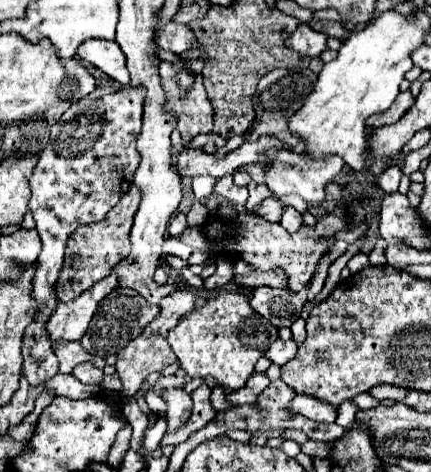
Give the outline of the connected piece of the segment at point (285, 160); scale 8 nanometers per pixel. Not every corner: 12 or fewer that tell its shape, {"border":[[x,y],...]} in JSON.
{"border":[[272,151],[268,189],[318,205],[344,169],[338,155]]}

